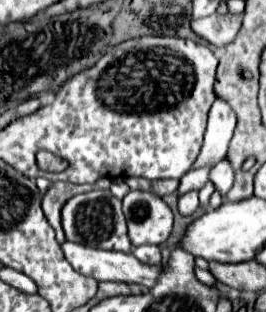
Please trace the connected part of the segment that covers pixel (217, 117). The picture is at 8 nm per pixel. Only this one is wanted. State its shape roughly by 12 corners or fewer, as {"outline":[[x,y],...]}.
{"outline":[[216,97],[205,142],[191,170],[223,160],[233,136],[233,110]]}

